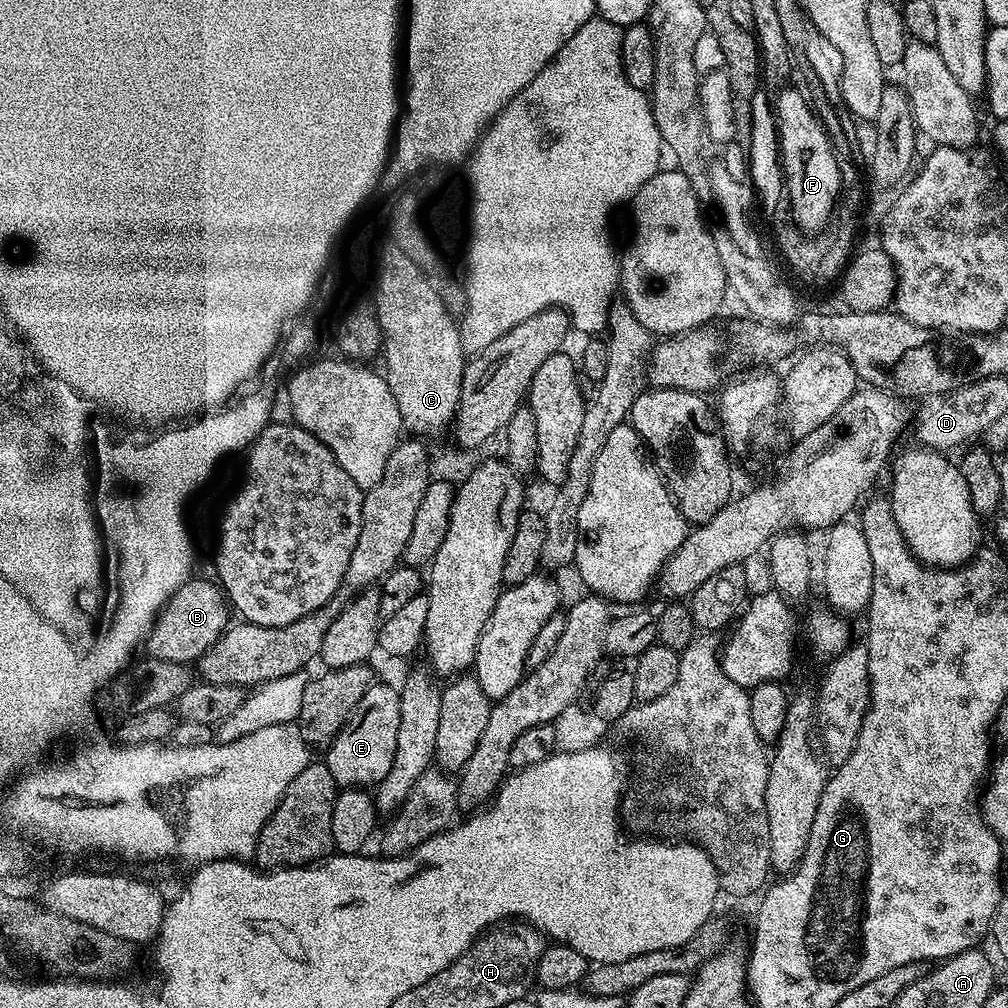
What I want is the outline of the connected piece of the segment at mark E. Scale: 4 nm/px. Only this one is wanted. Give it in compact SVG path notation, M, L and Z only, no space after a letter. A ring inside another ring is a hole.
M374 682L356 711L342 726L332 743L327 745L326 763L334 782L341 788L371 789L380 783L394 763L394 746L398 746L398 722L400 721L400 694L388 684Z

